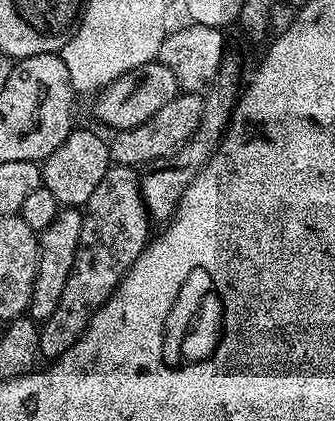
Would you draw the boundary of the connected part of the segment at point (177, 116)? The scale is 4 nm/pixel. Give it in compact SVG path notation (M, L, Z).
M178 92L175 99L163 103L147 123L139 123L139 127L119 129L112 134L109 141L109 159L113 165L127 165L130 167L144 167L155 159L169 157L177 149L183 148L195 135L199 127L199 119L203 119L205 98L201 93Z

